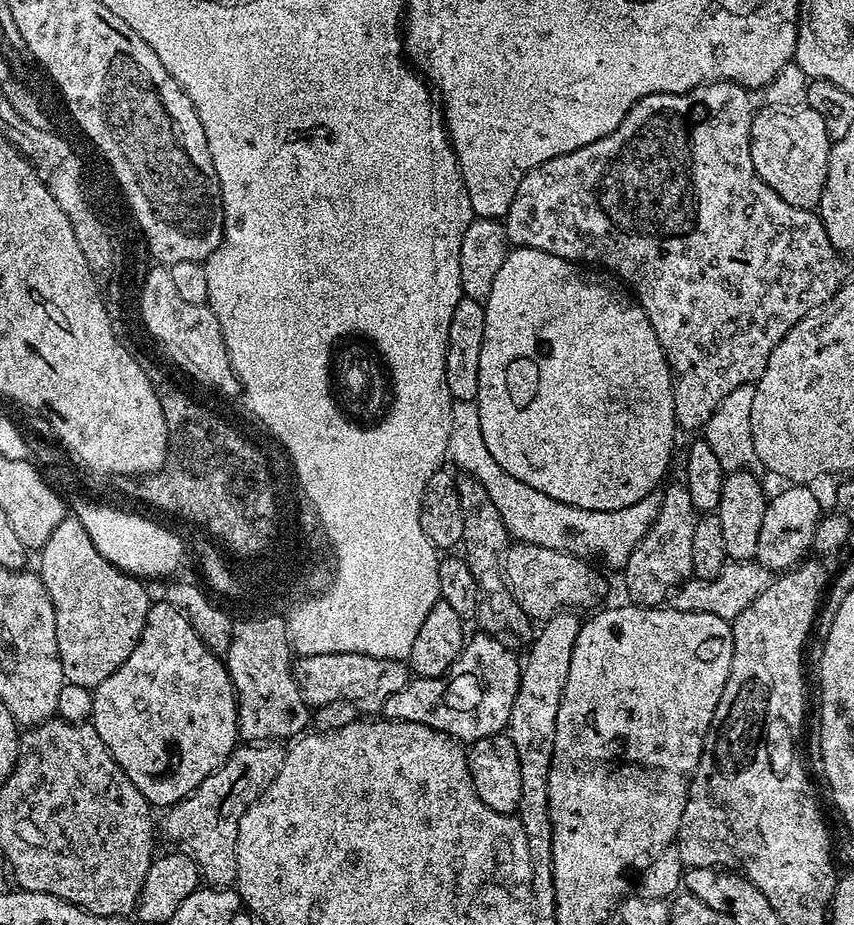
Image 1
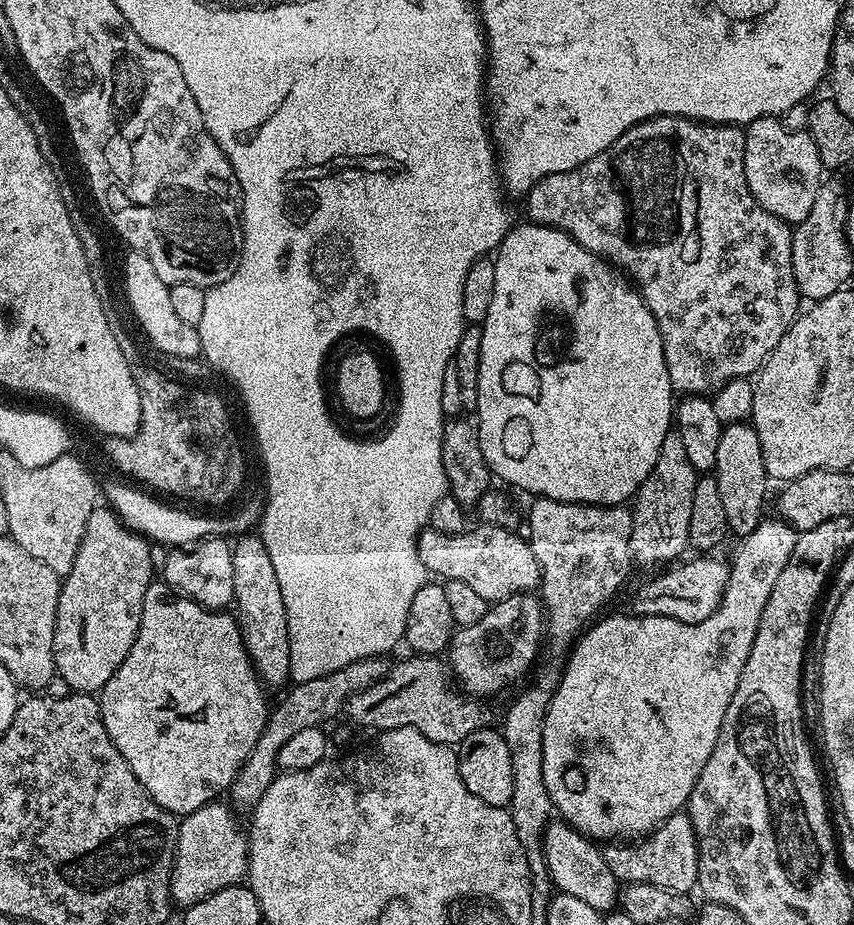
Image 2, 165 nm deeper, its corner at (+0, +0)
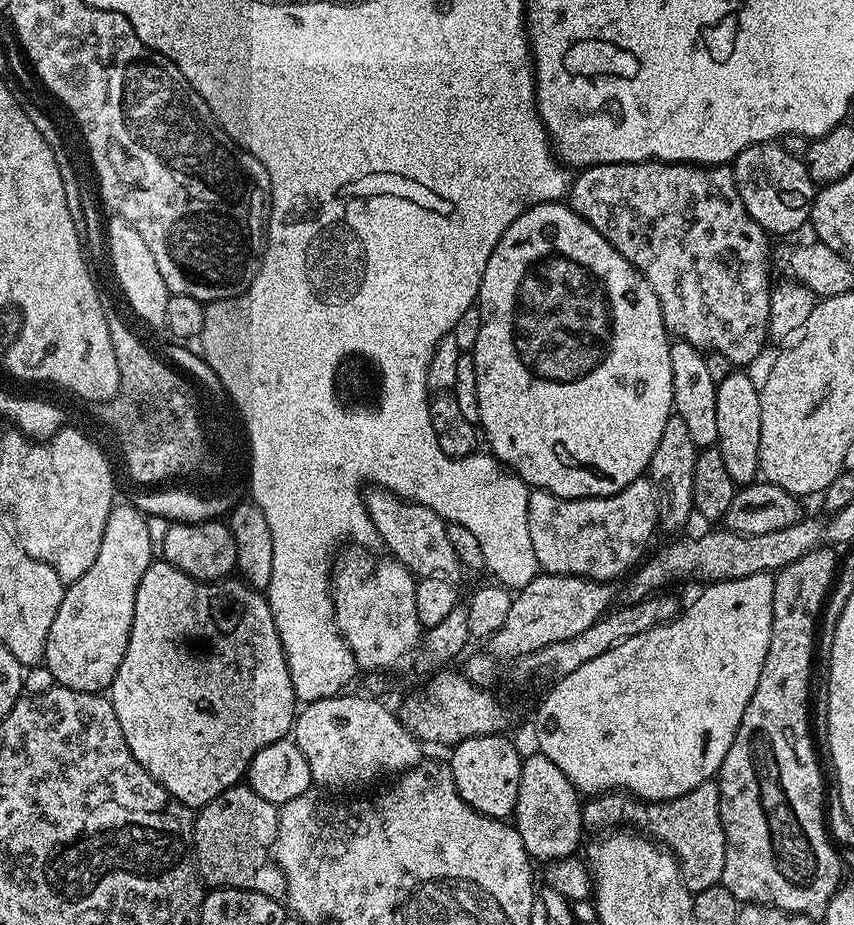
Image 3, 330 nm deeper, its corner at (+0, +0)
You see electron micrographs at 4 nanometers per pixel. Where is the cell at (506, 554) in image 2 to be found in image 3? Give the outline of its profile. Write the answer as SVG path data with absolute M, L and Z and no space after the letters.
M373 487L372 493L364 496L364 508L374 522L374 530L379 543L389 548L391 559L405 564L412 575L425 580L426 578L446 578L452 580L462 565L450 546L448 524L434 510L421 504L414 504L396 496L387 488Z

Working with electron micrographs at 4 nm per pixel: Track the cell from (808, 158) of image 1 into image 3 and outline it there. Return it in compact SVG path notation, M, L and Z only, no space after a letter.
M776 142L752 144L736 156L731 170L745 210L765 232L773 237L788 236L809 223L817 189L801 157L787 153Z

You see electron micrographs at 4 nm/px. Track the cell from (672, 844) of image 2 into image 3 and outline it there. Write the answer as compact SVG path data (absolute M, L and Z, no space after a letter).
M715 779L702 782L702 786L694 786L694 790L673 800L642 800L613 790L585 799L582 818L585 829L592 831L593 828L596 834L627 826L663 844L674 860L676 855L675 863L684 885L693 894L720 883L722 870L726 866L728 839L720 817L720 785Z

